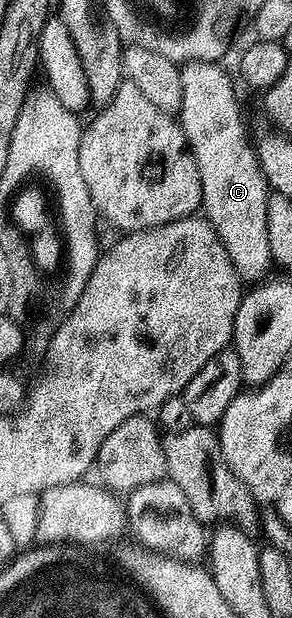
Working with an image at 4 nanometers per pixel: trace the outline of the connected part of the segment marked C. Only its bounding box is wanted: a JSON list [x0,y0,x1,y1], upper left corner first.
[179,61,275,283]

